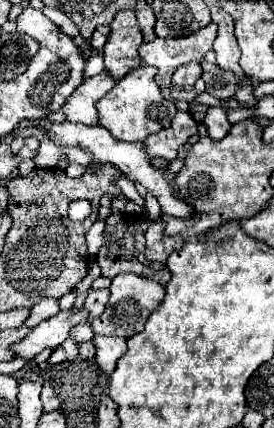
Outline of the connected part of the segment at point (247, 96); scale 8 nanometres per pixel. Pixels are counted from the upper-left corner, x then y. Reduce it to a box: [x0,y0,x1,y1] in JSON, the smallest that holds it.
[233,86,255,108]

